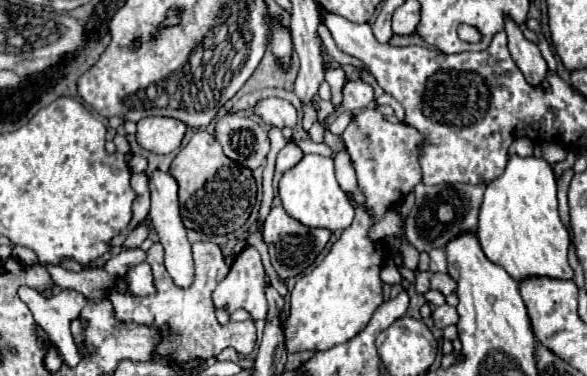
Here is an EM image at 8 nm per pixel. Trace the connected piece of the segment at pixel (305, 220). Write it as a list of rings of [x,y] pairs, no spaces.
[[[306,154],[292,170],[282,176],[280,198],[288,216],[308,228],[328,228],[334,232],[348,228],[354,220],[354,206],[336,182],[334,160],[320,154]]]

